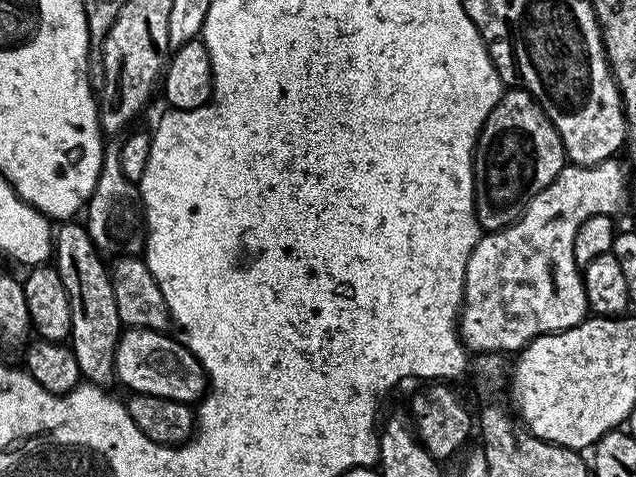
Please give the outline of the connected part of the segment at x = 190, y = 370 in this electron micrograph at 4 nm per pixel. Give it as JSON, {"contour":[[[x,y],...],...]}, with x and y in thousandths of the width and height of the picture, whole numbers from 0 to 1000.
{"contour":[[[231,686],[193,692],[182,723],[179,784],[184,801],[200,811],[200,822],[244,828],[300,849],[310,847],[327,818],[324,778],[310,748],[272,700]]]}

